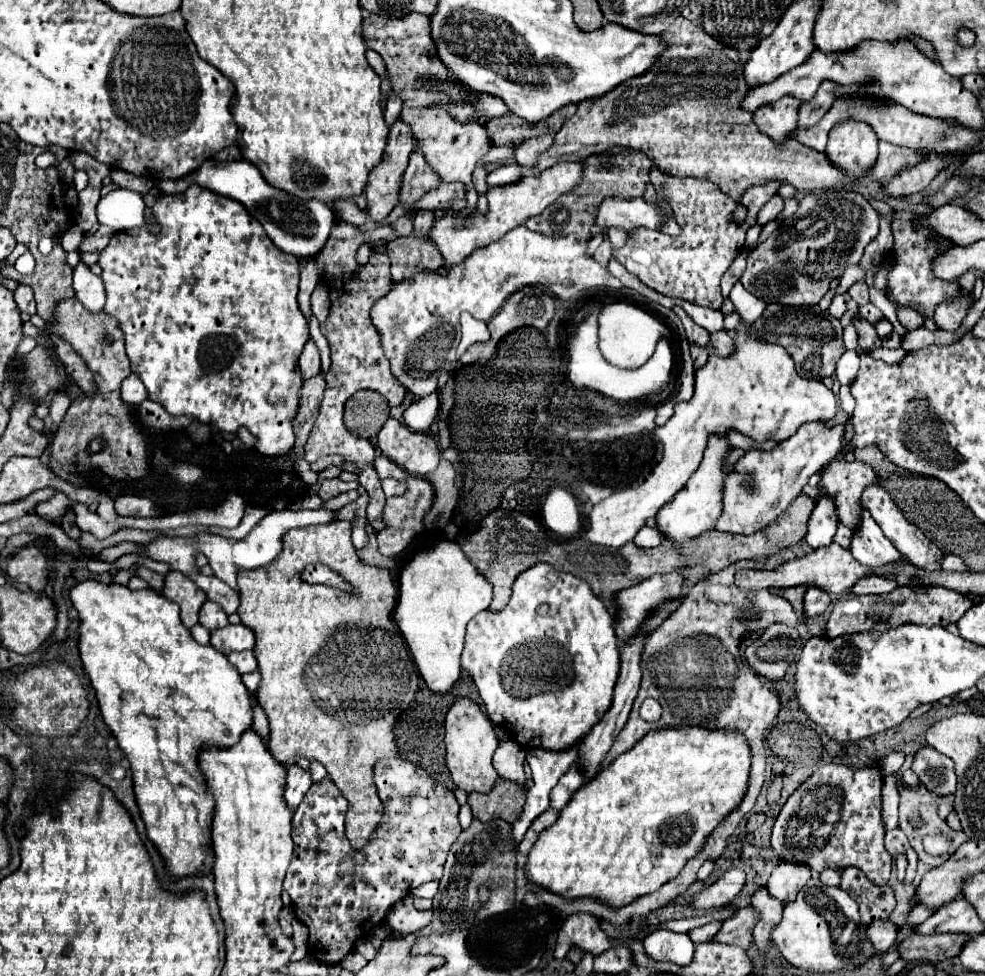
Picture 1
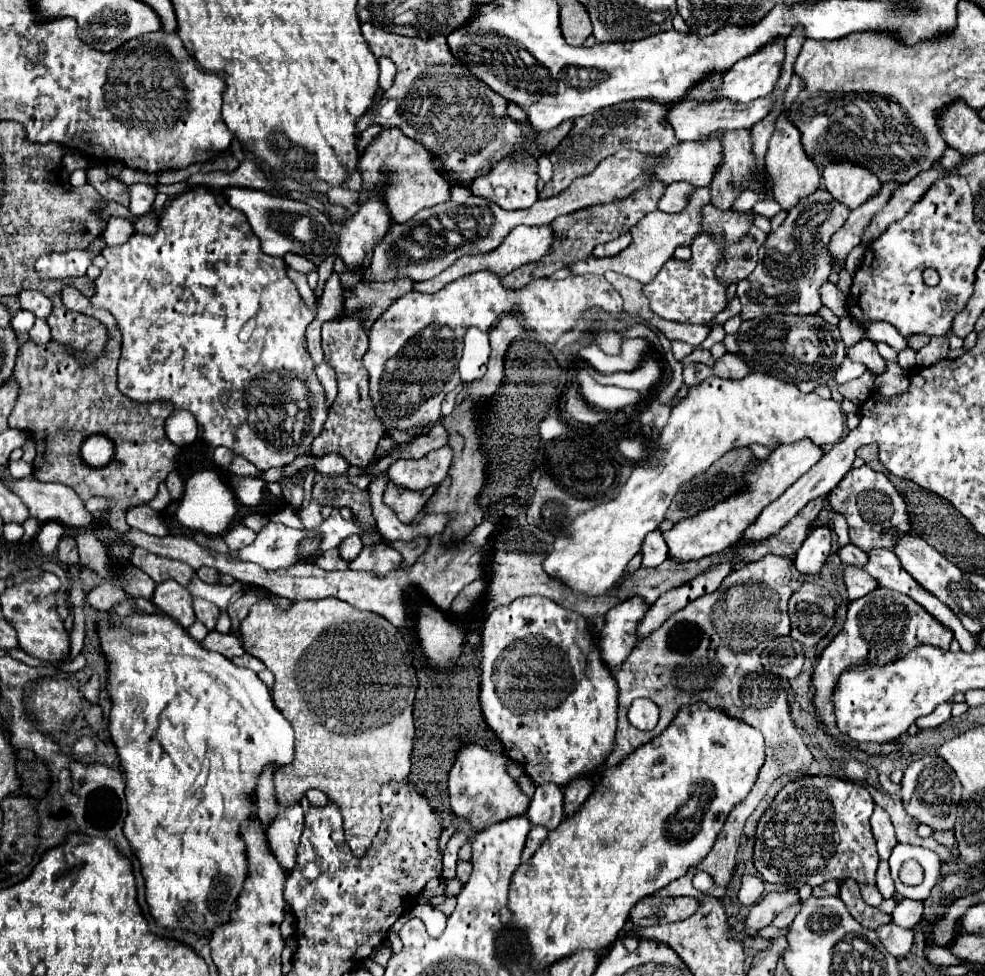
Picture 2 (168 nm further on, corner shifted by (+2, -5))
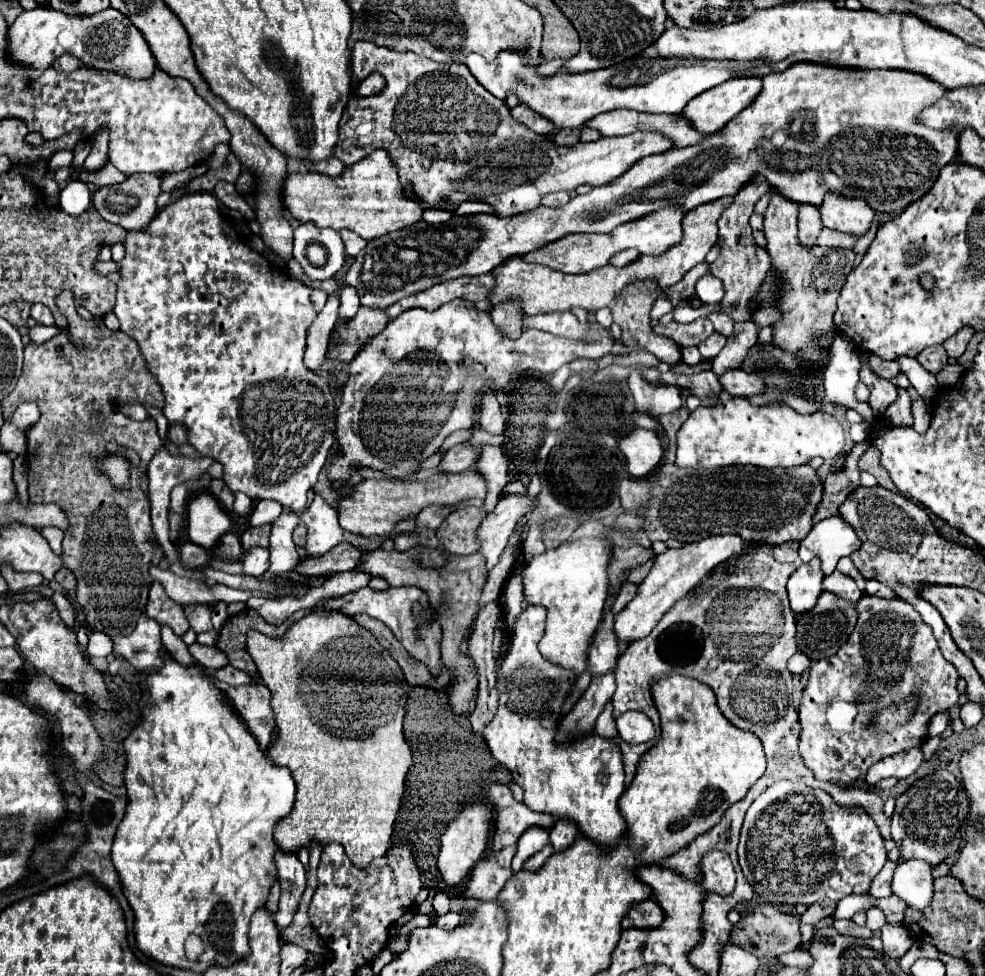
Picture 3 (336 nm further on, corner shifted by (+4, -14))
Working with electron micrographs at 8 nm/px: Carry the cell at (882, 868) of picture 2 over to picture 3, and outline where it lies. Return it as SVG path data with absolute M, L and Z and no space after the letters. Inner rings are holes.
M872 907L872 909L866 911L866 927L868 927L872 933L878 933L884 923L886 923L886 917L882 915L880 909Z

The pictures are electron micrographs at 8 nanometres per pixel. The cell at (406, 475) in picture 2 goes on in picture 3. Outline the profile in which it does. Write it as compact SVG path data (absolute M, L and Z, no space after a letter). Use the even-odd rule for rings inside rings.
M458 443L452 449L446 451L440 467L442 473L458 473L466 471L478 461L478 455L482 453L482 445L470 445L470 443Z

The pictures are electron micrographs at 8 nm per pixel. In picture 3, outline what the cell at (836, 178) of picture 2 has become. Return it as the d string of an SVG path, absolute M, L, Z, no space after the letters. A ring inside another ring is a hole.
M834 193L826 195L826 201L820 207L820 215L824 227L844 231L854 237L864 237L874 219L874 211L866 207L862 199L842 199L842 195Z

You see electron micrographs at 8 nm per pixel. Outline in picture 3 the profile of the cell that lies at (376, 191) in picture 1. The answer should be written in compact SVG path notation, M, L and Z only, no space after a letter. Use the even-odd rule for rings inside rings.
M344 287L342 293L340 293L340 311L338 311L338 323L346 323L350 321L358 307L360 307L360 301L358 301L358 293L354 291L354 287Z

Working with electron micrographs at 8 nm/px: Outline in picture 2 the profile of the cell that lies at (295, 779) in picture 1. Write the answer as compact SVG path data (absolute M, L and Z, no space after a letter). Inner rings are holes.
M298 802L290 808L280 806L276 818L270 822L268 828L270 846L286 872L294 868L294 856L296 856L296 846L302 828L304 828L304 810Z

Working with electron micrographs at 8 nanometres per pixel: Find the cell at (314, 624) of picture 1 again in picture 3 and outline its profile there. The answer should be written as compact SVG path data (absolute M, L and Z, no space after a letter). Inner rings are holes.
M316 611L316 613L310 613L310 615L302 617L300 621L296 621L288 629L284 639L272 639L272 637L266 637L266 635L262 635L258 631L248 631L248 633L250 633L248 641L246 641L248 653L252 655L252 659L254 659L256 667L258 667L262 683L272 691L272 709L274 709L278 739L268 749L268 755L270 755L270 761L274 765L290 769L290 773L292 773L292 777L296 781L296 803L294 803L294 809L284 821L280 821L280 825L276 827L276 833L274 833L278 847L284 849L284 851L296 851L298 853L304 847L310 849L312 843L318 843L322 847L326 847L330 843L340 843L354 867L368 867L376 857L386 855L386 851L390 847L392 825L394 825L394 819L396 819L396 813L398 813L398 807L400 807L400 799L402 799L402 793L404 793L404 777L406 777L408 767L412 765L412 751L410 751L410 745L404 741L404 735L402 735L402 719L404 719L404 713L406 713L404 707L406 707L406 699L408 699L408 691L410 691L402 669L388 655L388 651L384 651L380 647L378 639L370 631L358 627L358 623L354 623L346 615L334 613L334 611ZM336 659L342 661L338 669L342 669L342 667L348 669L348 665L350 665L350 667L354 667L352 671L358 671L358 675L356 673L348 675L348 671L344 669L338 675L336 675L336 671L332 671L332 673L328 673L332 677L320 677L320 667L328 665L330 661L336 661Z

